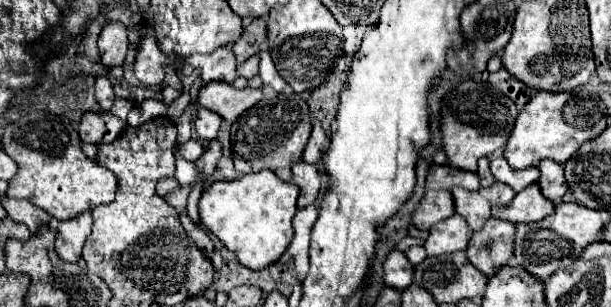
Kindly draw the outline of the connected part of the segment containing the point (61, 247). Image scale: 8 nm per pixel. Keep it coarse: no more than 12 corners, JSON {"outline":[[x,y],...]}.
{"outline":[[91,212],[57,224],[59,258],[77,262],[91,234]]}

